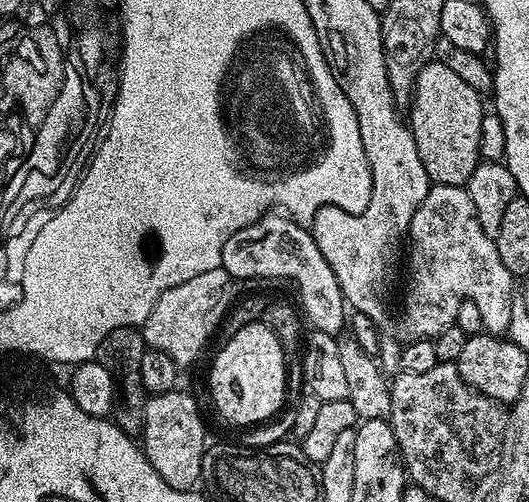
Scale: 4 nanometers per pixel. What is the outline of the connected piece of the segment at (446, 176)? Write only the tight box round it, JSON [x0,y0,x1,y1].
[407,58,485,185]

